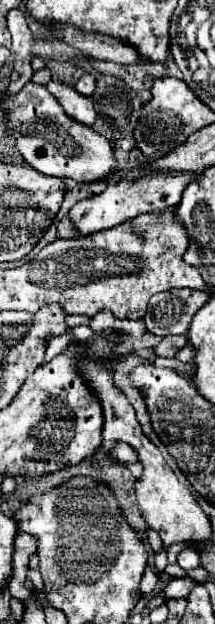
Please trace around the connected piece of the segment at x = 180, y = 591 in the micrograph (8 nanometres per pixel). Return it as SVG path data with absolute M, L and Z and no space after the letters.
M183 576L183 578L173 578L167 586L165 586L165 594L167 598L187 598L189 592L197 586L199 582L189 578L189 576Z

